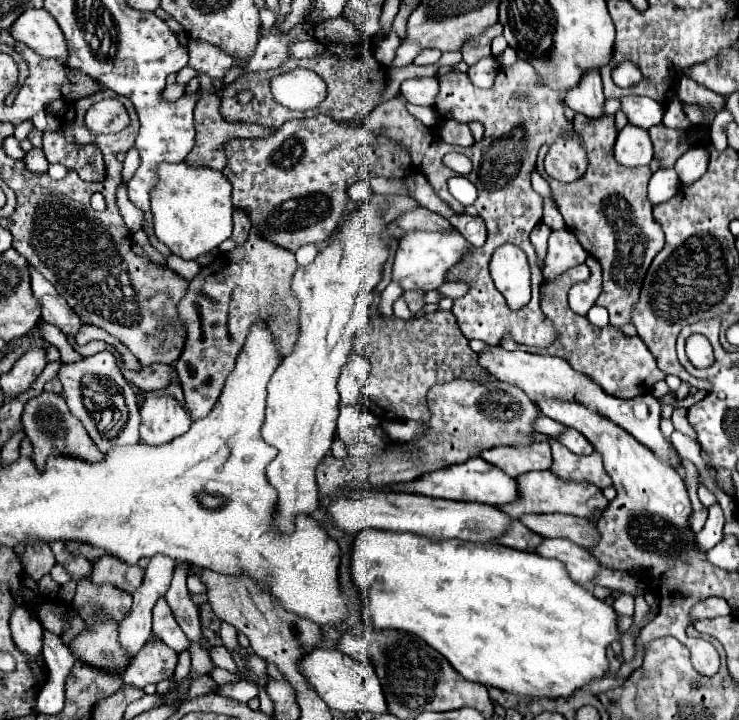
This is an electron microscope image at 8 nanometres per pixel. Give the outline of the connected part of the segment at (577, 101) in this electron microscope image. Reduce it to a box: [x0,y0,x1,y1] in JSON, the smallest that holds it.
[564,70,604,118]

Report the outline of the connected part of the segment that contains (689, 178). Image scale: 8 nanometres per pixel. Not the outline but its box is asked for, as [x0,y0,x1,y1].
[674,146,710,184]

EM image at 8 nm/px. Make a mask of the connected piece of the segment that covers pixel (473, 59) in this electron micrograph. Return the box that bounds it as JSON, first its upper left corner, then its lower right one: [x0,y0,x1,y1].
[460,22,502,66]

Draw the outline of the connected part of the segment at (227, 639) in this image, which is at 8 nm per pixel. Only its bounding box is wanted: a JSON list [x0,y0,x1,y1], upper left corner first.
[220,622,240,652]

